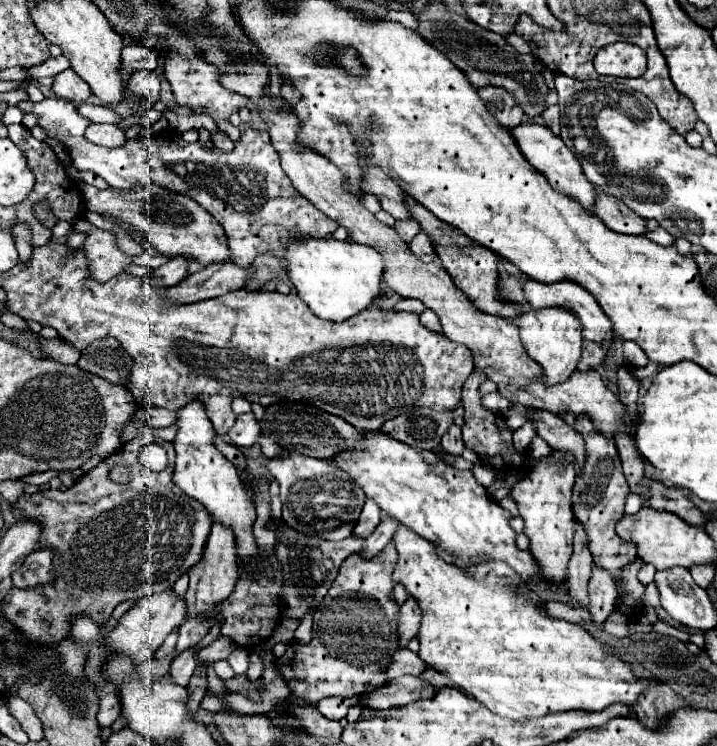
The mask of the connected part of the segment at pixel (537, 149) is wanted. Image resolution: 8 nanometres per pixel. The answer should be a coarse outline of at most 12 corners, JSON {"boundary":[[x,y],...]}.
{"boundary":[[518,125],[524,157],[584,209],[596,203],[580,161],[542,125]]}

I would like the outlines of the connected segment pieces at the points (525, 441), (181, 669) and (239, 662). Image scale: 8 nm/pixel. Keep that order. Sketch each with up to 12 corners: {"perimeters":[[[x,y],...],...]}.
{"perimeters":[[[532,423],[514,431],[514,445],[526,451],[534,435]],[[194,647],[172,661],[170,677],[176,685],[188,685],[196,669]],[[236,647],[230,653],[228,663],[234,673],[246,673],[248,651]]]}

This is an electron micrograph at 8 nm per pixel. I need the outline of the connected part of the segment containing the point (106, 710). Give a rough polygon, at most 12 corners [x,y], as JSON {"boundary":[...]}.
{"boundary":[[118,693],[100,699],[98,723],[110,727],[122,713]]}

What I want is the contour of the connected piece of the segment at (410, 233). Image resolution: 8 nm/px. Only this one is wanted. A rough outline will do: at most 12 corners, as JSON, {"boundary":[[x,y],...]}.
{"boundary":[[414,219],[396,221],[396,233],[408,243],[420,231]]}

